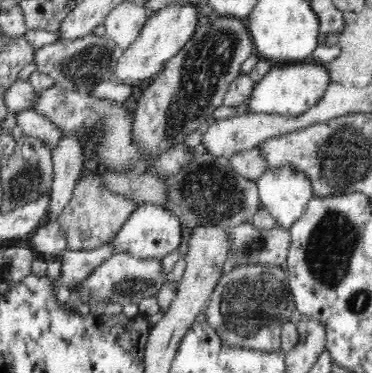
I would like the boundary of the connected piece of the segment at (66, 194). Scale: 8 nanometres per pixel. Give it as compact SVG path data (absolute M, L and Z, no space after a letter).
M64 135L63 139L52 149L54 162L54 180L50 194L48 220L56 223L57 217L69 202L71 195L80 181L81 170L85 161L82 142L74 136Z

